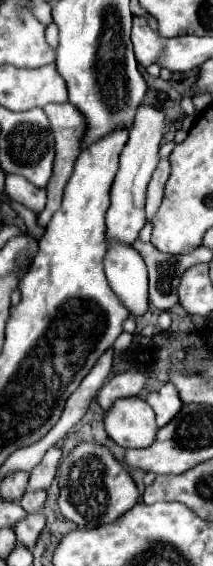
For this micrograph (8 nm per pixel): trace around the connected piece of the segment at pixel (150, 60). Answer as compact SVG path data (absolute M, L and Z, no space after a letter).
M133 16L131 42L135 48L137 62L141 66L149 66L149 64L155 64L155 60L159 60L159 52L163 52L165 38L161 38L159 32L151 30L143 18Z

